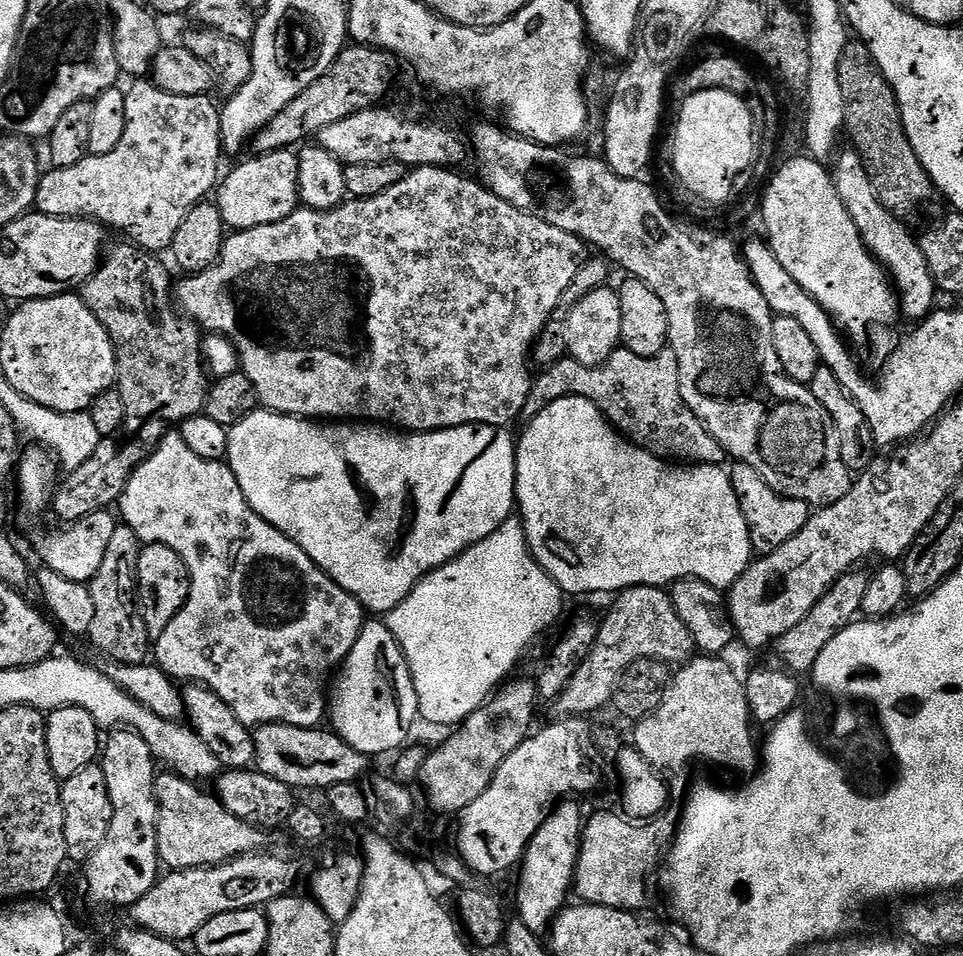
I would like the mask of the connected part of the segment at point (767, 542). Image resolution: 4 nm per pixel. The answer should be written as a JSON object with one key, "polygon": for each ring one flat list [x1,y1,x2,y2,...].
{"polygon":[[739,462,733,463,731,466,733,468,730,468,730,475,734,494,738,498,738,506,742,510,742,514,746,518,753,553,756,556,765,556,778,550,778,546,786,546,786,542,790,542,790,538,794,538,794,534,798,534,798,530,802,530,802,526,806,526,810,515,810,505,801,500,791,500,770,490,770,482,766,482,766,478,762,478,762,474,758,474,758,470,754,470,754,466,746,466]]}

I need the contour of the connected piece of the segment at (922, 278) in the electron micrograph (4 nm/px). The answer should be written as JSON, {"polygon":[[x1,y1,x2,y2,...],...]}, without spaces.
{"polygon":[[845,148,844,153,841,151,835,157,830,168,832,181,838,190,838,198,842,198,842,206,846,206,850,218,854,218,854,226,858,226,862,242,888,273,899,297,899,311,905,317,908,315,913,322,919,322,937,307,938,289,928,269,926,258,914,232,912,236,911,230,904,225,905,221,896,213,886,210,886,206,882,206,882,198,878,198,878,190,874,190,874,182,870,182,866,166,855,148]]}

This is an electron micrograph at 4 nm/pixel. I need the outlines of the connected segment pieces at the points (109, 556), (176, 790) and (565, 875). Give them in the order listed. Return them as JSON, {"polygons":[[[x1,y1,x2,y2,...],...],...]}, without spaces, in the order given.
{"polygons":[[[117,526,110,537,110,547,106,550,106,558,102,558,102,566,98,566,98,574,92,581,92,597,94,598,94,622,90,622,90,630,86,633,87,639,92,639,92,644,104,656,109,656,109,661,118,664,143,664,150,656,150,637,143,616,138,614,138,558,142,545,138,534,126,526]],[[171,770,157,775,156,801,160,807,158,810,158,854,160,863,165,869,209,868,215,864,225,864,228,860,235,860,237,856,244,856,247,852,259,852,265,847,265,833,261,829,234,818,234,814,230,814,230,810,226,810,226,806,222,806,211,791,203,792,200,788,203,787,199,783,183,780]],[[569,798,553,807,542,826,538,826,534,838,530,838,518,868,520,885,516,888,516,912,520,920,537,934,547,933,551,929,553,920,569,903,568,892,570,896,574,888,576,864,582,851,580,831,584,828,584,816,576,804,579,803]]]}

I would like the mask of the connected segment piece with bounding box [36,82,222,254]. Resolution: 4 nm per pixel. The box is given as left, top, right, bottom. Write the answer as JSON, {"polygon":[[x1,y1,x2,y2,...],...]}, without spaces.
{"polygon":[[136,82,125,91,126,134,110,154,86,155,82,162,65,168,52,168,40,178,36,208,47,216,61,216,63,220,94,220,105,229,117,228,125,232,131,243,146,252,160,254,171,249,178,226,186,222,186,214,197,204,205,203,213,195,221,179,220,108,211,95,183,96,170,94,152,82]]}

